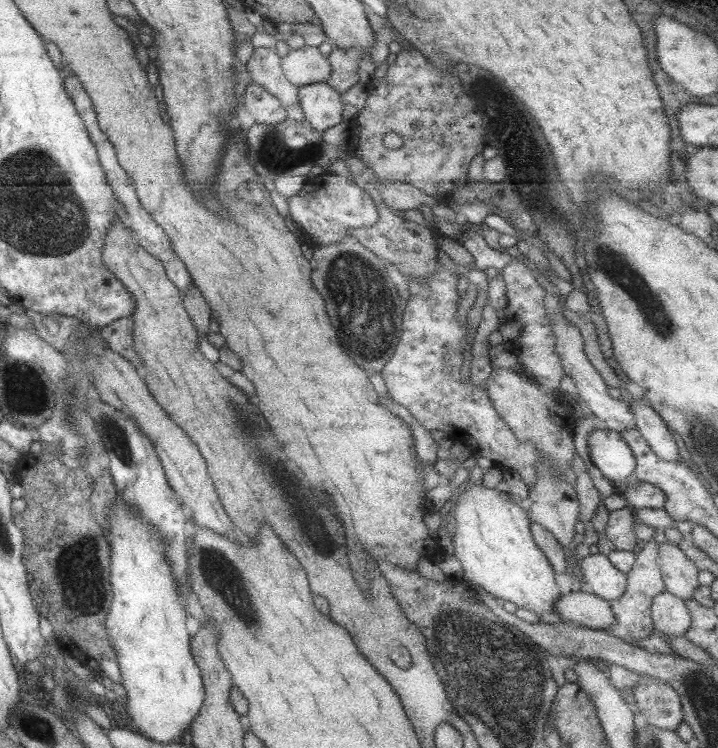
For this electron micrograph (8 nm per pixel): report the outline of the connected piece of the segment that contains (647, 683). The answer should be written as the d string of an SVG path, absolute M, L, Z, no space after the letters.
M640 675L630 692L648 725L674 731L683 721L679 695L666 682Z

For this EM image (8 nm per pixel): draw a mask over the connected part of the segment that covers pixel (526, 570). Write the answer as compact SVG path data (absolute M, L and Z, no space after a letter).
M483 484L471 485L455 500L453 514L456 526L451 537L453 555L462 566L463 579L471 580L474 586L498 598L500 602L507 600L513 602L517 609L530 610L534 616L538 616L539 622L545 612L556 612L554 608L561 592L555 584L555 573L543 552L534 543L527 513L517 505L515 497L507 496L503 486L485 488Z

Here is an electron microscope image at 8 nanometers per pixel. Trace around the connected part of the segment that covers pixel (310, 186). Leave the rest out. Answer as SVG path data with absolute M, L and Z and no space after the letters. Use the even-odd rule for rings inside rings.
M323 172L304 181L303 188L286 198L288 214L302 232L307 234L307 244L315 248L349 238L348 229L371 226L377 222L377 210L371 197L351 179L332 172Z

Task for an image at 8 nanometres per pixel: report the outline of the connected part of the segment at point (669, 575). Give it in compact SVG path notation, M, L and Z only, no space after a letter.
M669 541L658 544L658 561L665 591L684 601L691 599L699 587L695 564L683 555L677 544Z

